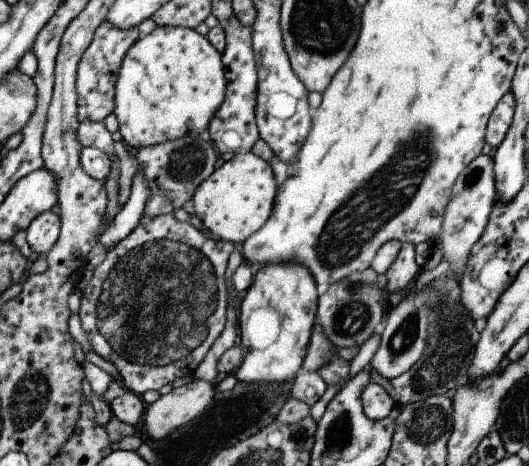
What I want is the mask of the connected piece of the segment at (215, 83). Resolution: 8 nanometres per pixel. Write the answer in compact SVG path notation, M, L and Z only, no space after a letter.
M156 27L126 53L115 82L114 113L122 142L138 149L202 134L226 94L222 54L196 29Z

